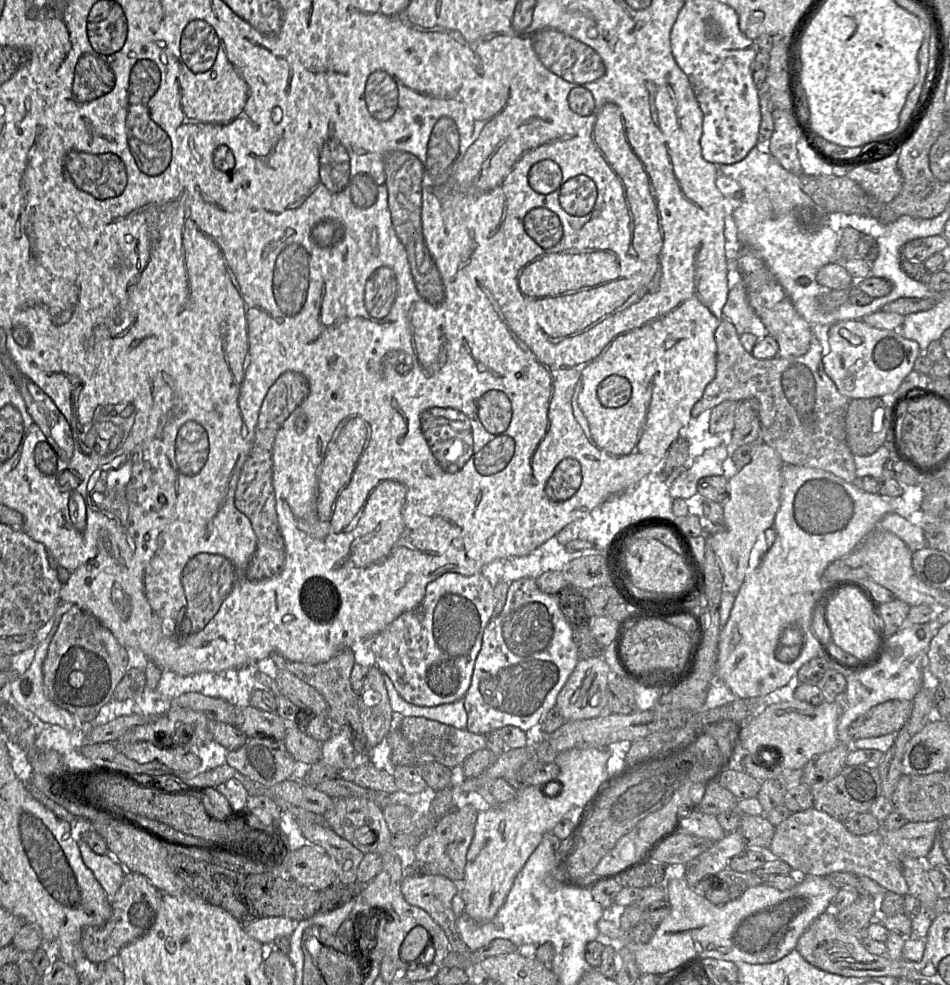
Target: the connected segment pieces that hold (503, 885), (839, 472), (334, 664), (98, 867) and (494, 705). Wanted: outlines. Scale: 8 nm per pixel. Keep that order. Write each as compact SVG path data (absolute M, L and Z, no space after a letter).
M574 748L559 752L554 761L560 769L556 780L561 784L561 791L557 796L545 795L542 787L525 785L518 789L517 796L512 801L499 803L498 806L478 812L474 837L466 855L463 890L461 892L466 915L477 923L486 923L495 917L504 905L517 874L540 844L544 835L551 834L557 823L573 809L579 809L609 774L607 770L609 757L610 751L606 748Z
M723 318L715 332L715 341L716 376L694 405L691 411L692 418L705 411L711 411L724 401L738 403L755 399L759 403L760 439L779 454L784 464L821 469L852 483L856 478L854 455L847 445L845 433L845 415L850 399L839 392L833 380L826 374L822 361L826 348L821 341L814 336L809 350L799 357L757 359L744 349L735 326L726 318Z
M350 648L338 652L327 662L319 664L307 664L291 661L281 654L274 652L270 655L278 669L287 670L299 677L301 680L314 687L326 700L328 704L328 718L334 726L346 730L351 738L353 746L360 757L368 758L367 738L363 731L363 725L359 712L359 694L351 685L350 677L355 664L354 653Z
M82 838L77 839L77 844L84 864L92 871L107 897L111 899L121 886L125 868L107 855L94 853Z
M522 578L512 582L508 588L505 605L502 611L499 614L493 616L484 629L482 646L475 662L471 684L463 698L465 710L467 712L466 730L474 734L484 735L491 731L497 731L501 727L507 725L516 726L522 729L524 732L539 725L543 715L552 707L556 706L558 694L567 682L579 660L580 657L572 639L572 629L565 622L557 606L555 597L553 595L542 592L538 588L535 579Z

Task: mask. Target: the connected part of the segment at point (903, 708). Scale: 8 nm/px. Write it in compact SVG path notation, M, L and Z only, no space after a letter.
M894 699L876 705L851 723L850 738L857 740L898 732L911 712L912 701L909 700Z

